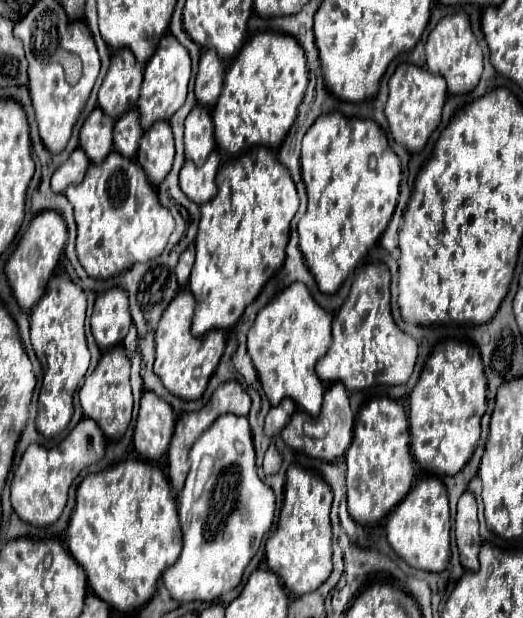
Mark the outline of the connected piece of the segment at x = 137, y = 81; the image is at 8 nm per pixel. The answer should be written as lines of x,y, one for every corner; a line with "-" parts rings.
126,48
112,54
110,70
100,86
98,104
112,118
122,116
126,110
136,106
142,86
144,66

